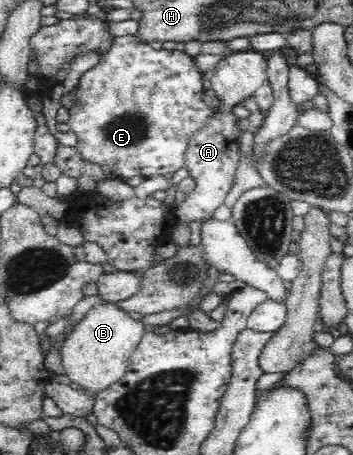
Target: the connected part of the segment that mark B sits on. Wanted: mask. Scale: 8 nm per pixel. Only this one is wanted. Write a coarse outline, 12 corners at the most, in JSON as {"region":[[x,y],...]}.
{"region":[[95,305],[60,348],[65,374],[97,394],[127,372],[146,334]]}

